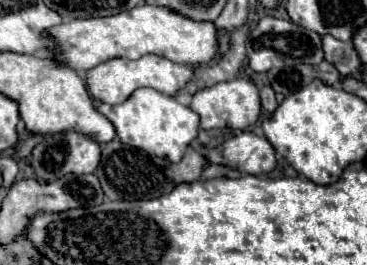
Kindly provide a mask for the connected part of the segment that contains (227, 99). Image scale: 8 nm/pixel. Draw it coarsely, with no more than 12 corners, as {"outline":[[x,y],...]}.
{"outline":[[237,78],[203,88],[191,110],[201,128],[245,130],[261,114],[259,90]]}

